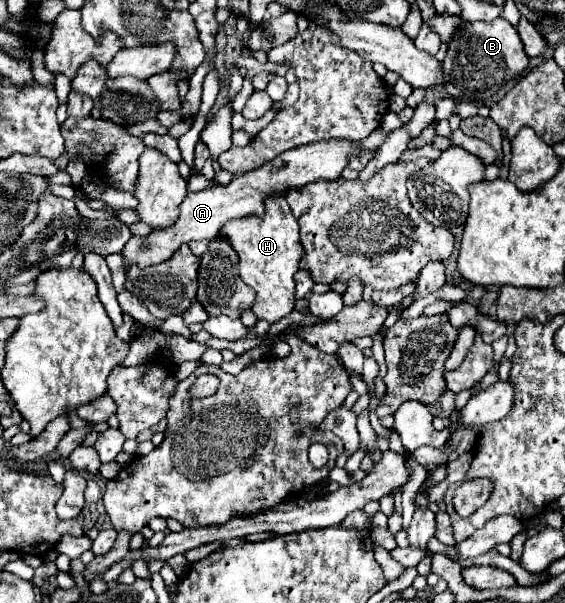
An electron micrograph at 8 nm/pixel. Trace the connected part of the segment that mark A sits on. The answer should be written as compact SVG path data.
M382 127L372 131L372 135L368 135L366 139L328 139L328 141L316 141L316 143L308 143L290 151L284 151L282 155L274 157L272 161L268 161L266 165L262 165L260 169L242 173L240 177L234 177L228 185L214 185L210 189L204 191L196 191L196 193L188 193L186 199L180 203L180 217L172 227L166 229L156 229L152 231L146 239L144 237L132 237L124 249L122 249L122 257L124 257L124 267L128 269L130 265L138 265L138 267L148 267L148 265L158 265L166 259L170 259L174 255L174 251L190 241L200 241L200 239L212 239L216 235L216 231L220 231L220 227L224 223L228 223L230 219L236 217L248 217L248 215L264 215L264 203L268 197L272 195L286 195L288 189L292 191L292 187L304 187L308 183L314 181L336 181L344 167L348 165L350 157L358 155L360 151L376 151L382 147L384 139L388 139L390 131L384 131Z

